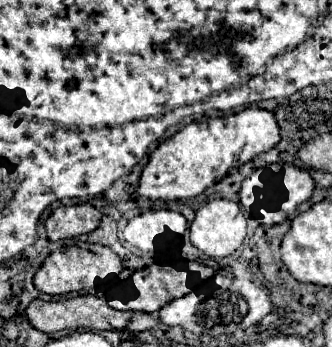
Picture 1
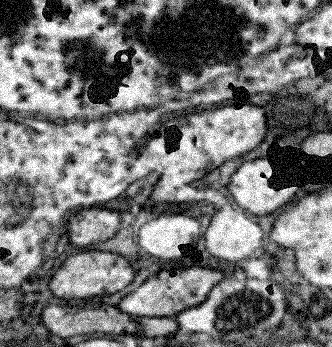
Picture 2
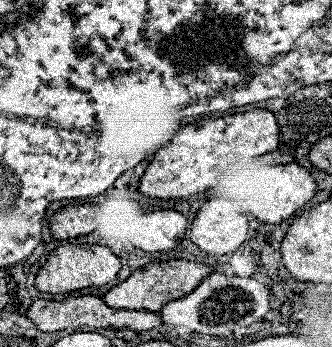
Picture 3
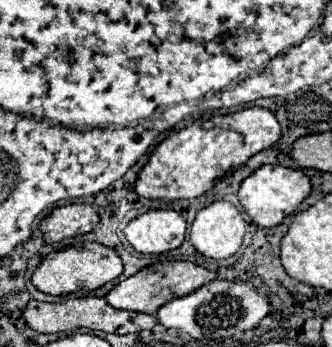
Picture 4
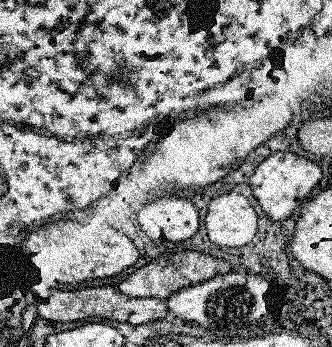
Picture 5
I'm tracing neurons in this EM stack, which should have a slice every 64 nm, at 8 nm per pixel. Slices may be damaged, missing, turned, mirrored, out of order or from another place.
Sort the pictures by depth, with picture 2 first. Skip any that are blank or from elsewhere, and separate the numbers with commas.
2, 3, 1, 4, 5

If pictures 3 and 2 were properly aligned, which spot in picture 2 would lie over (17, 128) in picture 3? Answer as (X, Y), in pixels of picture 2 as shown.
(30, 135)

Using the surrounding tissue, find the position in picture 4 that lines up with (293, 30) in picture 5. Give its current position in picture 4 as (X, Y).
(291, 36)

